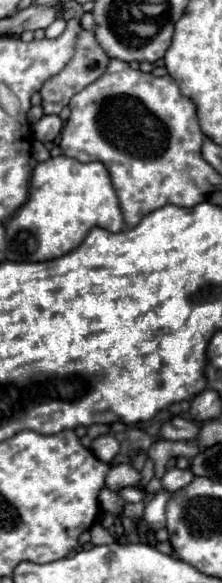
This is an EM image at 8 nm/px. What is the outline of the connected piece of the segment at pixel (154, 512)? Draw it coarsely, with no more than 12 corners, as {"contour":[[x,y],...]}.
{"contour":[[162,489],[146,503],[144,521],[152,531],[166,527],[170,491]]}

